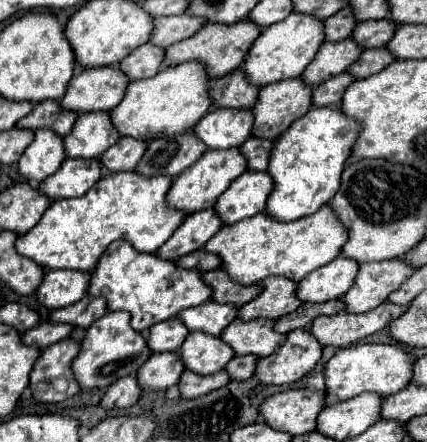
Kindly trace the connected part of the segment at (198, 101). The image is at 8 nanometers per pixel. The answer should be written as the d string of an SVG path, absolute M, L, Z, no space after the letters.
M185 61L175 67L165 67L155 77L131 81L123 101L111 111L111 119L121 135L151 141L161 135L191 131L211 107L213 101L205 65L201 61Z

